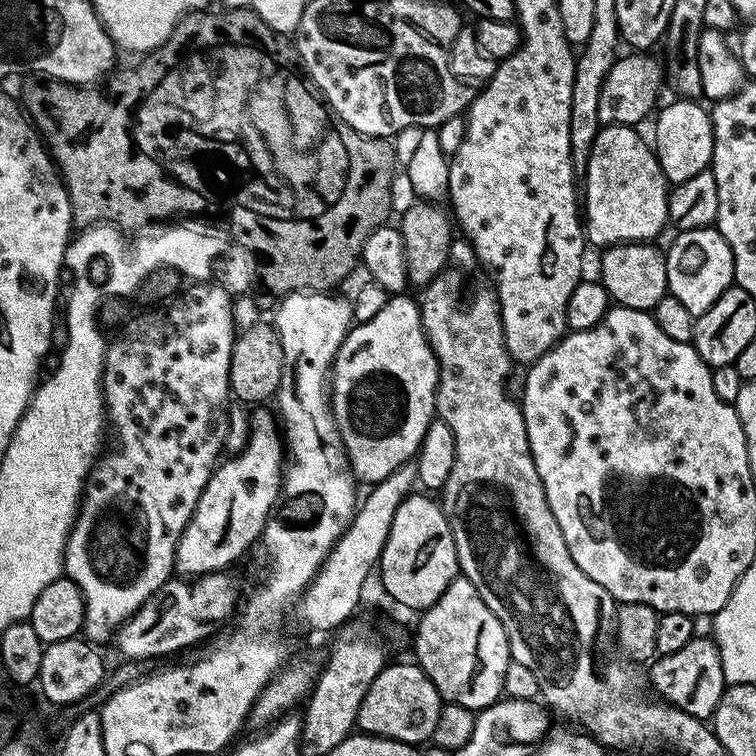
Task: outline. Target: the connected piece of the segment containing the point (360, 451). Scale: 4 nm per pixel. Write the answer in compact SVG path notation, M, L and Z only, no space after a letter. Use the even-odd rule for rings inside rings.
M392 294L389 295L386 306L382 306L382 310L378 310L378 314L374 314L374 318L370 318L366 322L356 324L349 328L346 338L340 343L340 349L336 355L336 359L332 361L332 371L330 373L330 403L332 413L336 419L336 425L340 431L340 437L344 443L344 449L348 455L348 464L352 468L352 475L357 481L363 482L365 485L371 486L385 480L390 474L394 474L394 470L398 470L398 466L409 463L420 451L420 443L426 434L428 427L432 425L432 421L436 416L436 387L440 381L440 367L436 361L436 356L432 352L431 346L428 345L428 339L424 333L422 326L422 318L420 317L420 305L414 299L411 300L408 294Z

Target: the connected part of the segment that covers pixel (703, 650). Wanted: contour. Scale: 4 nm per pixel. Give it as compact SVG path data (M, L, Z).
M697 634L692 637L682 650L675 654L666 654L651 661L648 676L652 679L652 688L657 697L665 704L673 704L686 714L694 714L694 718L707 721L716 713L718 702L725 690L722 674L722 658L718 654L715 640L707 635Z

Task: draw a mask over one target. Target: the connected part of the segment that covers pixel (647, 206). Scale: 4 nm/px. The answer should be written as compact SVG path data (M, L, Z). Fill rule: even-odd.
M610 124L601 127L600 132L594 138L594 146L590 150L590 158L588 159L588 166L583 173L584 176L584 188L582 184L582 220L586 225L586 240L589 245L597 244L597 249L603 250L611 248L614 244L642 244L645 242L655 241L656 235L659 234L663 228L666 228L668 224L668 194L670 191L670 185L668 179L662 174L662 166L658 162L653 145L648 144L639 136L635 127L627 124Z

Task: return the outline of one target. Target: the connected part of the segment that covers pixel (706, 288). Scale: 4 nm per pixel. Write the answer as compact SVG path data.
M715 226L686 228L675 233L676 241L666 248L668 291L694 317L706 314L727 288L734 284L734 254Z

